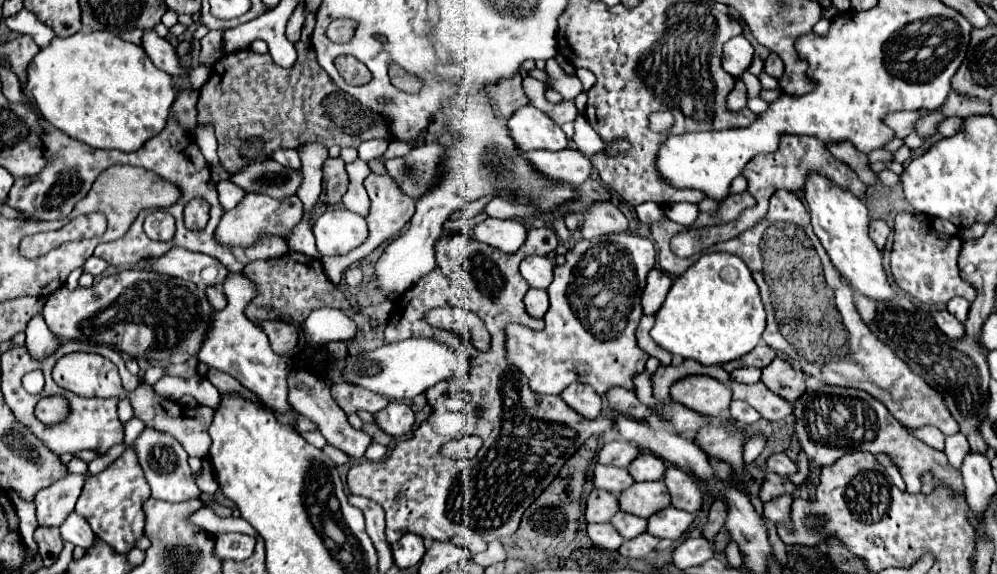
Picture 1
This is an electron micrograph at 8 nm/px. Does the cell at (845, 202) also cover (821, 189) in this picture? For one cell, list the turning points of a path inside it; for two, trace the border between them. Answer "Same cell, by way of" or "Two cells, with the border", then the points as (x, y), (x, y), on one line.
Same cell, by way of (831, 201)

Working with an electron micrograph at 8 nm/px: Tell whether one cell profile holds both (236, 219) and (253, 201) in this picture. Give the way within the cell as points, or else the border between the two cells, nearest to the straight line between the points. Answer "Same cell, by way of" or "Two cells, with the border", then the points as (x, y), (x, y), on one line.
Same cell, by way of (245, 211)

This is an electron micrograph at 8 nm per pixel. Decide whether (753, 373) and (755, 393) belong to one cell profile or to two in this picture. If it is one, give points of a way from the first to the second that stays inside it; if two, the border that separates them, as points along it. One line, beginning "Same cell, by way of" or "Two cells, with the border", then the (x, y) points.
Two cells, with the border (730, 381), (747, 385), (755, 384), (756, 382), (761, 381)

